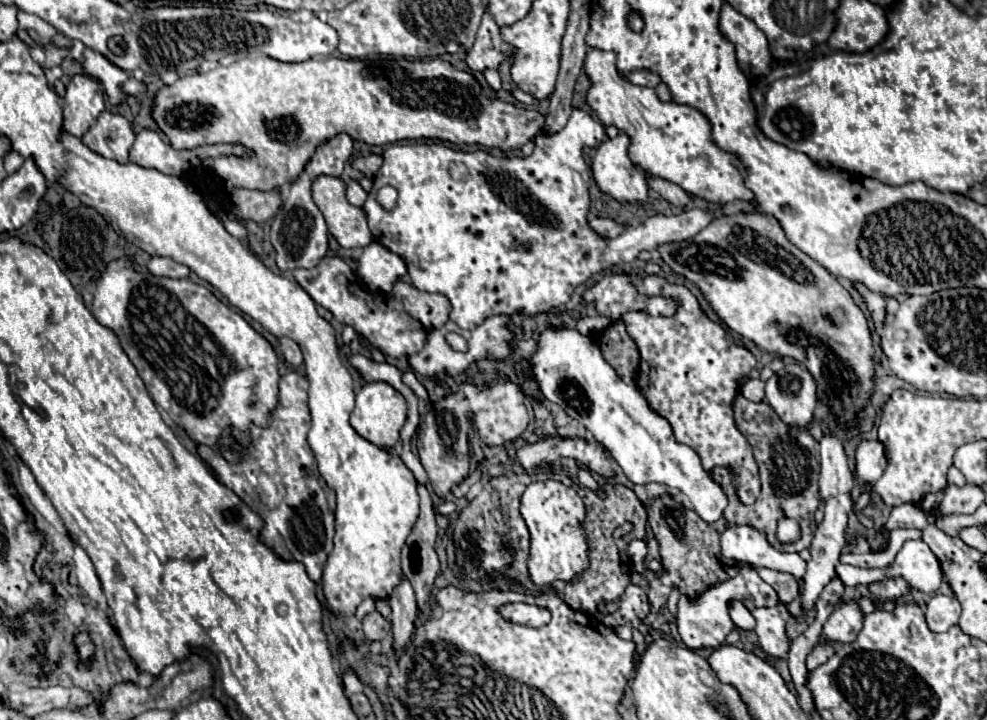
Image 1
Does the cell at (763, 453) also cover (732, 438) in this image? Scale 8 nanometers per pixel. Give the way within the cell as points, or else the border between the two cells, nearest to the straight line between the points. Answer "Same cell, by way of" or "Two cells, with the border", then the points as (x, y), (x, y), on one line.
Two cells, with the border (761, 493), (761, 479), (759, 478), (759, 469), (754, 459), (752, 446), (743, 432), (736, 427), (734, 421), (733, 402), (735, 399)

